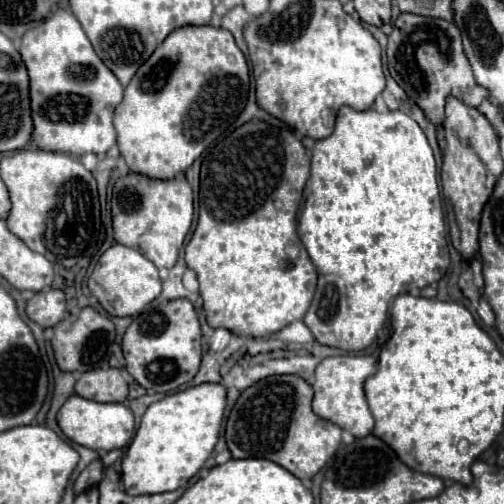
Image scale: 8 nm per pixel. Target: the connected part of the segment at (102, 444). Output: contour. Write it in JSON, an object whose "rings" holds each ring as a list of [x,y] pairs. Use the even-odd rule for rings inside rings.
{"rings":[[[78,394],[70,396],[66,400],[66,404],[60,408],[58,424],[70,440],[74,440],[76,444],[82,444],[86,448],[92,448],[92,450],[110,452],[110,450],[116,450],[116,448],[124,448],[134,436],[134,414],[128,406],[118,404],[118,402],[102,404],[102,402],[86,400]]]}

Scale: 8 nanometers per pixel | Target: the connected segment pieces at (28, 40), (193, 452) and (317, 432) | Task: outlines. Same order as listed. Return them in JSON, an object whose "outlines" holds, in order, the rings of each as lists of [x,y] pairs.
{"outlines":[[[[58,8],[40,22],[40,26],[22,36],[20,54],[30,74],[34,118],[32,142],[42,150],[56,150],[74,156],[86,152],[106,154],[116,144],[112,114],[122,102],[124,86],[96,56],[76,16]]],[[[198,384],[154,402],[142,416],[134,440],[126,448],[122,484],[128,494],[158,494],[176,490],[188,482],[210,458],[226,408],[224,384]]],[[[272,376],[244,390],[244,394],[240,394],[226,422],[226,444],[232,456],[234,458],[266,458],[284,466],[288,472],[296,474],[296,478],[300,480],[312,478],[334,456],[334,452],[342,442],[340,426],[312,412],[312,398],[314,398],[312,386],[300,376]]]]}

